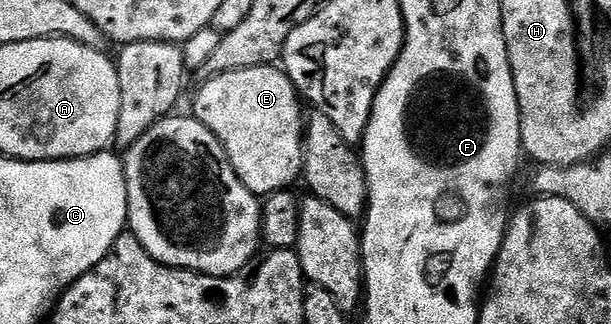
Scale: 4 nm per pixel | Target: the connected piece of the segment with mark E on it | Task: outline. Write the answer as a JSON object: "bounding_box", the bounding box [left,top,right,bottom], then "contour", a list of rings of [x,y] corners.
{"bounding_box":[193,64,304,195],"contour":[[[277,64],[261,65],[218,73],[215,77],[206,77],[203,82],[194,97],[193,116],[216,135],[240,183],[244,183],[244,187],[248,187],[248,191],[255,195],[269,195],[282,189],[290,189],[293,181],[302,177],[304,113],[302,117],[303,102],[300,94],[285,72]]]}

